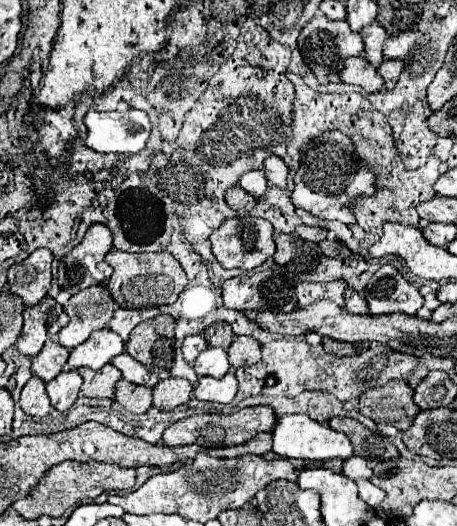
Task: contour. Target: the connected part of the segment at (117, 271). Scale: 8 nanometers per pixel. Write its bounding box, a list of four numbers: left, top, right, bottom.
[105,250,187,308]

